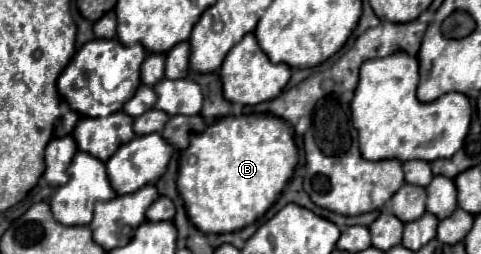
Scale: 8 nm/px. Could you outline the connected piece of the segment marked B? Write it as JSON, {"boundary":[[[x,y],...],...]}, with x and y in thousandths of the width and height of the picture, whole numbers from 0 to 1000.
{"boundary":[[[497,453],[459,461],[435,492],[422,524],[397,539],[397,571],[376,602],[368,744],[385,791],[389,846],[397,878],[422,917],[480,917],[522,886],[538,862],[588,752],[617,650],[617,579],[597,476],[572,453]]]}

